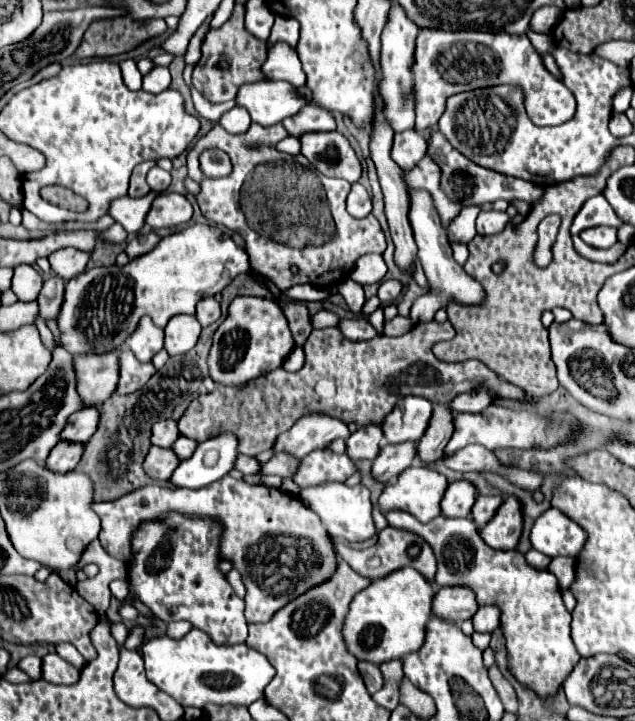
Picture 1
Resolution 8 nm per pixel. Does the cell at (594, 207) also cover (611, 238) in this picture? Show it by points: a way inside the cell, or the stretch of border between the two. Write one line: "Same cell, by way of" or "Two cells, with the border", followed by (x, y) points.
Two cells, with the border (580, 235), (580, 233), (582, 231), (587, 230), (587, 228), (594, 228), (595, 226), (603, 225), (617, 229)

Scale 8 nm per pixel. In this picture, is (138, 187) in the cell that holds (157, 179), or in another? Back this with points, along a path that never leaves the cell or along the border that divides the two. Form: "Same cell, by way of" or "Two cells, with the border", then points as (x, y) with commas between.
Two cells, with the border (152, 191), (149, 184), (147, 184), (146, 177), (149, 173), (149, 170), (151, 170), (151, 168), (154, 168), (156, 165)

